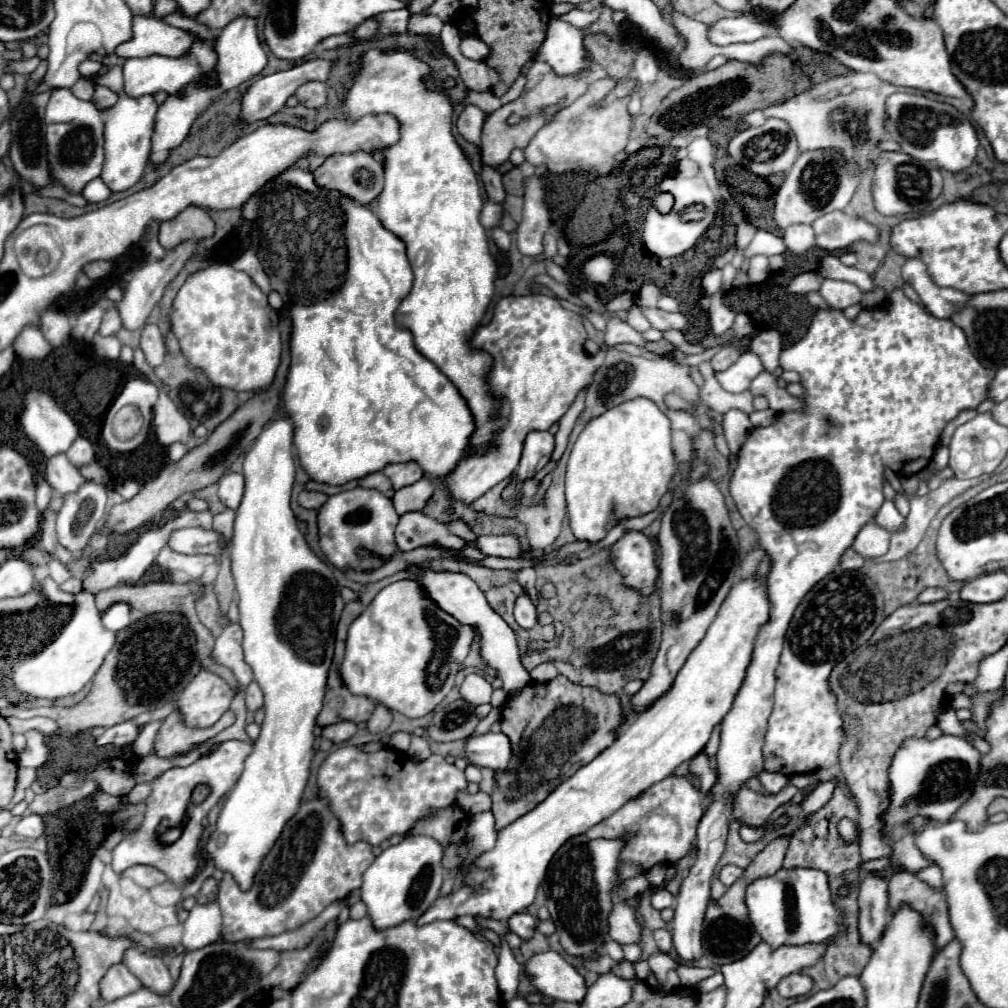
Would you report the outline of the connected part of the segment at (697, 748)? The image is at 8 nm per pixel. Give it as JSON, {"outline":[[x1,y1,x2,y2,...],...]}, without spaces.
{"outline":[[765,559,753,579,739,581,731,587,715,621,709,625,701,643,691,651,667,693,663,693,645,711,631,711,611,747,599,753,591,763,577,769,569,779,559,783,559,787,553,789,543,803,499,831,497,845,477,859,479,867,491,869,487,883,483,883,479,891,461,885,459,891,439,897,431,905,431,911,417,921,417,925,437,919,453,921,459,915,481,915,505,921,511,915,527,909,545,877,551,855,555,855,555,851,571,835,581,835,593,825,601,823,647,787,673,775,683,761,689,761,703,751,713,727,719,725,723,715,727,715,731,709,731,703,751,663,755,635,759,627,767,623,767,571,769,561]]}

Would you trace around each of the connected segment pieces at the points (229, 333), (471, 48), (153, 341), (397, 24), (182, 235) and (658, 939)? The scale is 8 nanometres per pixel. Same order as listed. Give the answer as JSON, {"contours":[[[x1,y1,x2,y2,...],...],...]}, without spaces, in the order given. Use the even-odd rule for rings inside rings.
{"contours":[[[229,263,209,265,185,279,171,303,171,331,177,341,181,341,181,351,187,361,201,369,217,387,227,387,233,391,259,391,273,381,279,367,279,313,269,305,267,295,263,295,251,277,245,271,233,269]],[[467,35,461,39,461,53,469,59,485,61,485,57,489,55,489,47,477,35]],[[145,325,141,333,141,351,151,367,159,367,165,359,165,343,157,325]],[[405,9,389,11,389,13,381,13,381,15,377,15,377,19,379,19,379,23,381,23,381,33,383,33,383,35,405,33,405,31,407,31,409,11,405,11]],[[187,207,175,219,163,221,159,225,159,243,169,251,185,239,205,239,215,231,215,223,209,213,201,207]],[[657,929,657,931,653,933,653,937,655,937,655,943,657,943,659,951,667,953,667,951,671,951,671,949,673,949,673,941,671,941,671,933,669,933,667,929]]]}

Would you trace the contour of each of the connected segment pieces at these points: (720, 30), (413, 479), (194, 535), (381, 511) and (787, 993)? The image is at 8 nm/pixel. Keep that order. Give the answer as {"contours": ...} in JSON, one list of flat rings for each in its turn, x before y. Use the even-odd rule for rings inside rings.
{"contours":[[[747,13,733,19,719,19,707,31,707,37,713,45,729,45,739,41,757,41,767,33,775,33,775,27,771,23,759,23,755,13]],[[407,461,407,463,391,463,391,465,387,465,387,467,383,469,383,473,391,479,391,483,393,483,395,489,413,485,413,483,417,483,419,479,425,477,423,469,421,469,419,463,415,463,415,461]],[[201,527,171,531,167,545,177,553,209,553,215,557,221,553,221,537,215,531,203,531]],[[355,487,349,491,341,491,337,495,331,495,325,505,317,511,317,527,319,527,319,547,341,571,375,571,381,565,385,565,397,551,395,543,395,527,399,523,399,515,393,507,393,501,387,499,377,489,365,489],[365,549,371,555,359,557,357,551]],[[791,973,777,983,777,991,781,997,801,997,807,995,811,987,813,987,813,979,803,973]]]}

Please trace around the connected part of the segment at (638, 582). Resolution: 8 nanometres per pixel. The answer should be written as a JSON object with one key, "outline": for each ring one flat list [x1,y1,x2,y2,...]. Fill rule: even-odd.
{"outline":[[639,531,625,533,611,547,615,567,623,575,627,587,639,587,643,595,651,595,651,591,655,591,655,581,659,575,655,551,657,543]]}

